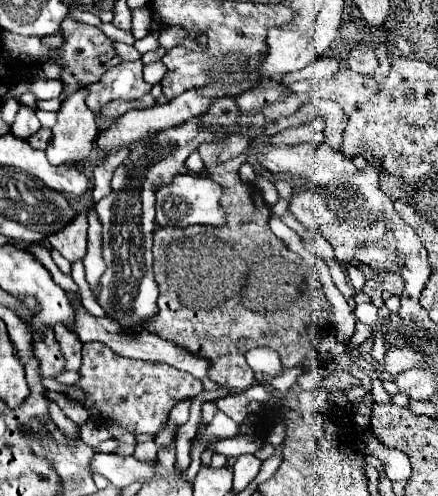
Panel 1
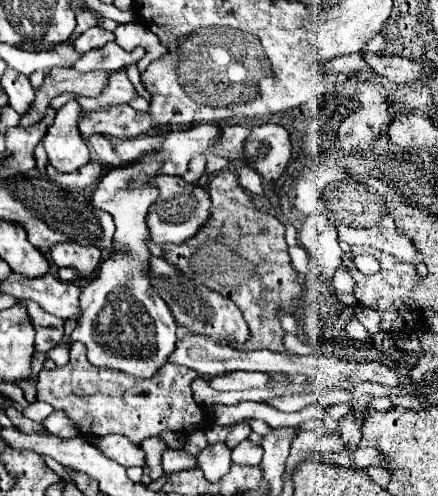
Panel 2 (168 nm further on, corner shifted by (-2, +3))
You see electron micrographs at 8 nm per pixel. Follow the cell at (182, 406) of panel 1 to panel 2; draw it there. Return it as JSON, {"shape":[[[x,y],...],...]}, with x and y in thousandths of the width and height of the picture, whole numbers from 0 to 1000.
{"shape":[[[379,907],[370,919],[374,952],[411,952],[447,944],[447,923],[420,907]]]}

